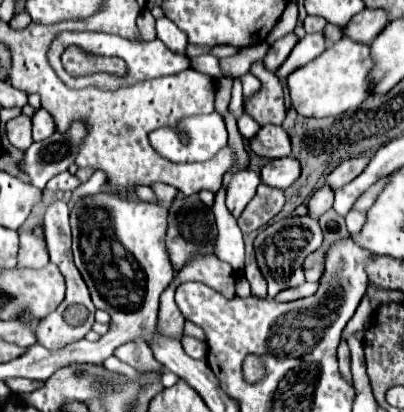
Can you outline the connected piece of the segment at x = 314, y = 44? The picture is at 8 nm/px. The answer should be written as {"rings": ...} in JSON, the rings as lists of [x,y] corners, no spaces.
{"rings":[[[318,32],[318,34],[306,34],[306,36],[294,46],[294,50],[290,52],[290,56],[284,60],[282,68],[276,70],[276,76],[278,76],[280,80],[288,78],[292,70],[296,70],[296,68],[308,64],[310,60],[318,58],[324,50],[326,50],[326,38],[324,38],[324,34],[320,34],[320,32]]]}

